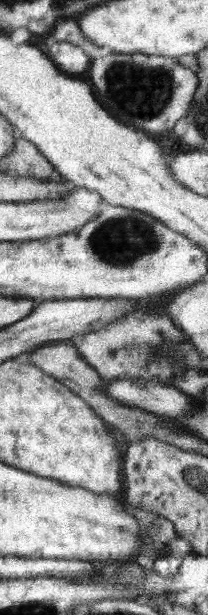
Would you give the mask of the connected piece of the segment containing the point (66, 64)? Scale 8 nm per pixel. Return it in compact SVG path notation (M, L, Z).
M55 42L45 50L59 68L72 76L80 76L81 73L87 70L87 66L91 61L83 51L83 48L69 42Z

